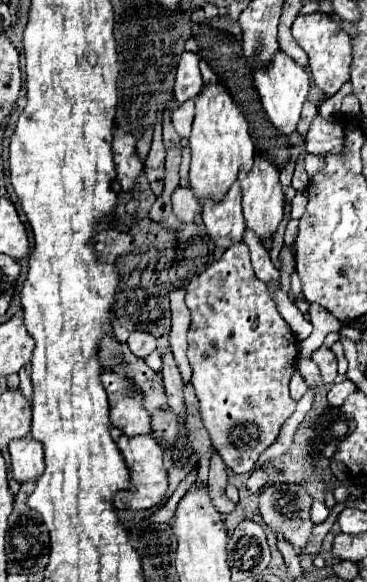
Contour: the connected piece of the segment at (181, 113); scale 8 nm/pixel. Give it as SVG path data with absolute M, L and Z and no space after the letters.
M189 99L185 103L181 103L175 113L173 113L173 127L179 133L179 137L185 141L191 133L191 123L193 123L193 105L195 99Z

